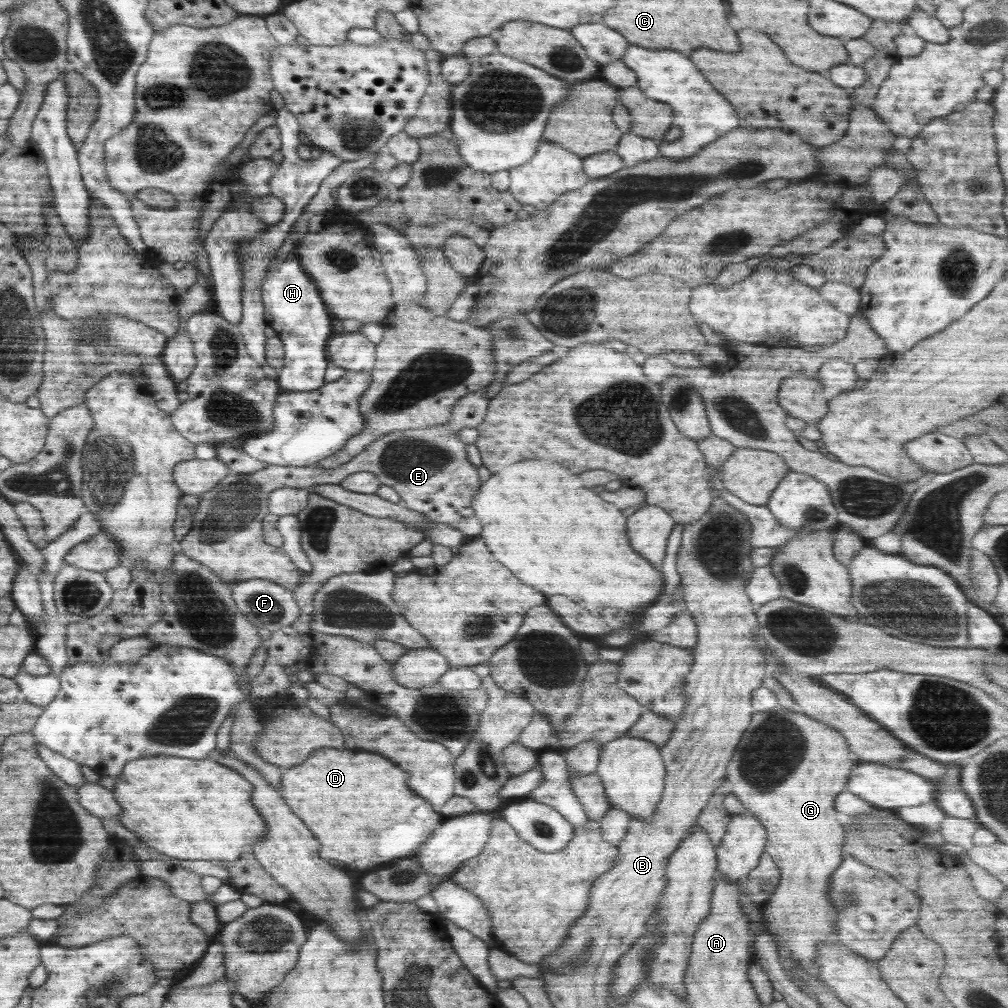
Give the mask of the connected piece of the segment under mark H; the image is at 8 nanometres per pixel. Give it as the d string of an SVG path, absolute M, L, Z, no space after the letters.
M295 251L289 253L277 263L276 252L271 256L266 275L260 283L260 298L262 298L262 306L264 306L265 323L274 326L277 338L284 342L284 368L278 370L277 383L284 391L311 391L320 388L326 384L324 382L325 370L327 369L328 359L326 356L326 345L328 340L334 334L331 325L332 315L325 306L320 297L315 283L309 278L308 274L303 270L303 266L298 263L298 255Z

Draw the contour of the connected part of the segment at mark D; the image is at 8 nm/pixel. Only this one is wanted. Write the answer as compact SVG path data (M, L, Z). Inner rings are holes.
M314 750L304 762L282 774L282 795L286 805L320 840L318 856L344 862L353 869L384 866L391 860L412 857L442 822L442 815L406 786L406 772L384 756L370 752L346 750Z

